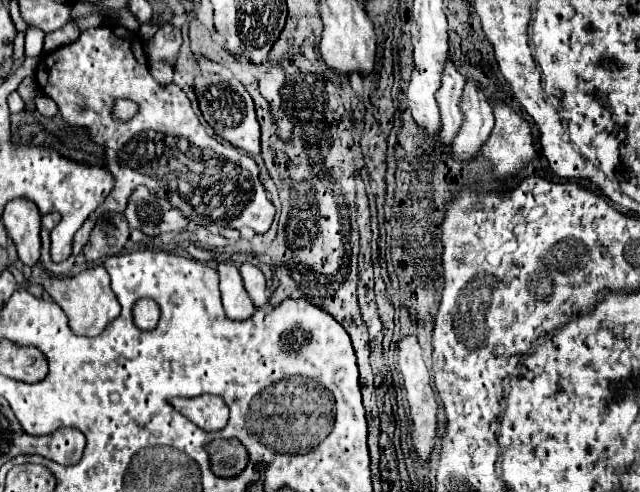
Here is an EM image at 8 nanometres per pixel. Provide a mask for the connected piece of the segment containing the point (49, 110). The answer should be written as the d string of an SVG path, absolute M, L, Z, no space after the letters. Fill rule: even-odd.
M38 94L38 96L36 96L36 110L38 110L42 116L46 116L46 118L54 118L54 116L58 114L56 104L54 104L48 96L44 96L44 94Z

